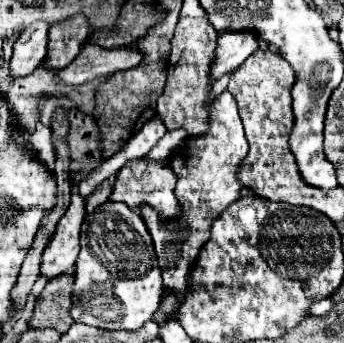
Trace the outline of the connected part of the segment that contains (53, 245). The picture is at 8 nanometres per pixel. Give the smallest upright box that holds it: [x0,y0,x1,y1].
[40,182,86,278]

